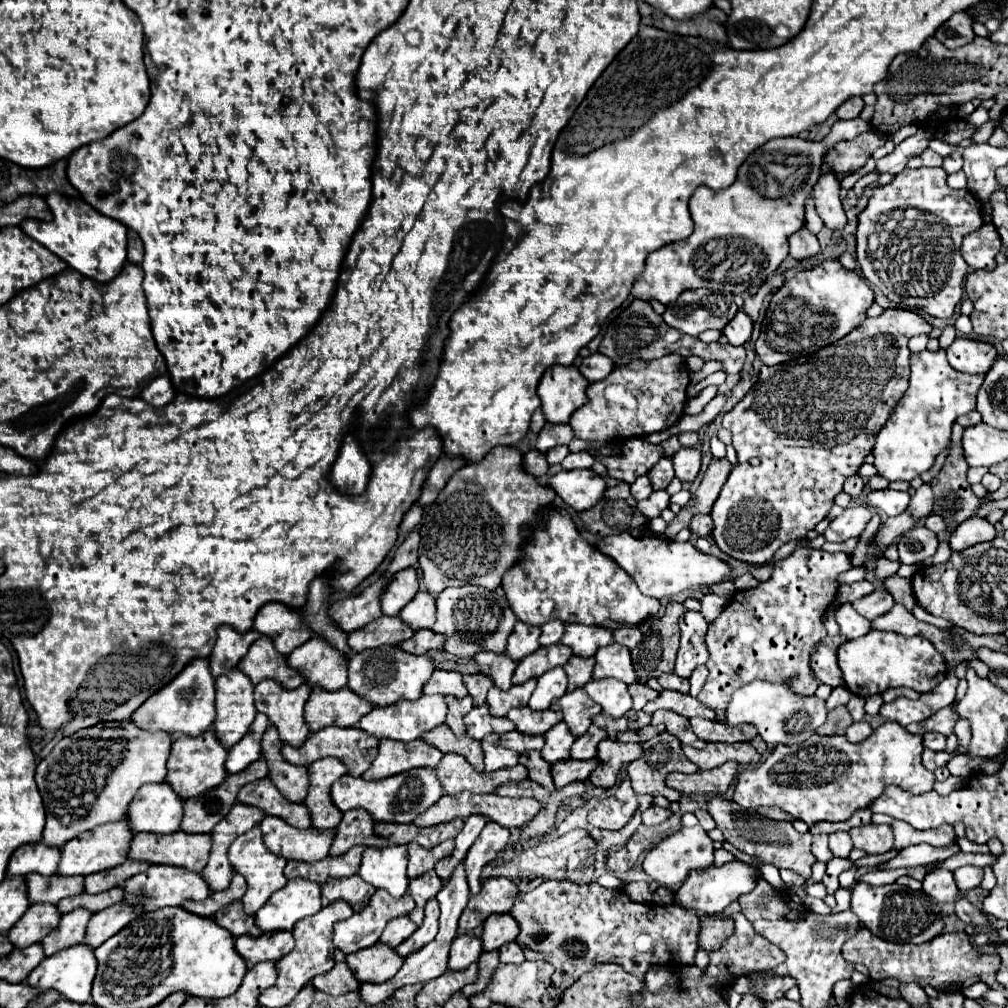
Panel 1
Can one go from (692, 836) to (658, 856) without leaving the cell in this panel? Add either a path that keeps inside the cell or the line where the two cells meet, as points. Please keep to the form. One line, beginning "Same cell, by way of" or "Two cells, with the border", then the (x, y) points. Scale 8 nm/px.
Same cell, by way of (674, 846)

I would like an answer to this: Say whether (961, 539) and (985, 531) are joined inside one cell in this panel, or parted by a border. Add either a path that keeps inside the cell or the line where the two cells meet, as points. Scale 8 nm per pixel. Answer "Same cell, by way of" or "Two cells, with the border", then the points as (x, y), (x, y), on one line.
Same cell, by way of (973, 529)

